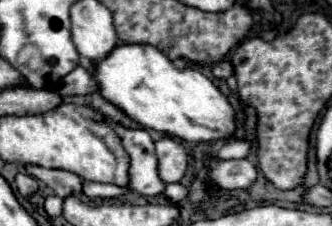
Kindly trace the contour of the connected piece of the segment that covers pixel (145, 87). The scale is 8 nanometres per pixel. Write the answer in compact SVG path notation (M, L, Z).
M117 44L103 60L91 62L101 96L145 128L187 142L215 142L233 134L235 112L213 82L197 70L177 68L159 48L149 44Z

